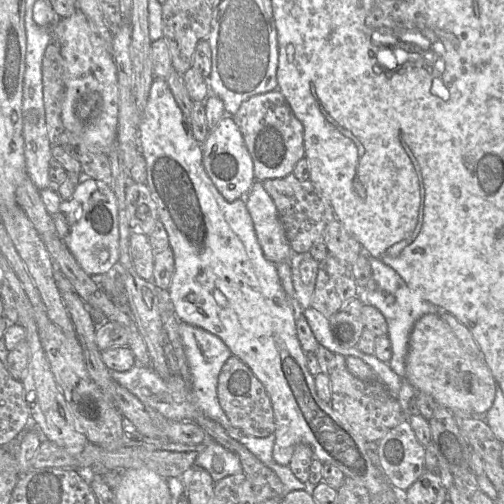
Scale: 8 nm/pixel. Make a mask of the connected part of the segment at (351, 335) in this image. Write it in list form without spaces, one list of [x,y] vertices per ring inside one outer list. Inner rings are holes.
[[[357,296],[335,313],[330,319],[330,329],[334,339],[343,347],[352,348],[358,345],[365,329],[363,322],[362,296]]]

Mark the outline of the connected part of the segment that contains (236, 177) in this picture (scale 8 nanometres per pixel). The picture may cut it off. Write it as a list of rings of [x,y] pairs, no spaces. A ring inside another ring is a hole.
[[[224,115],[218,125],[209,131],[201,148],[205,171],[221,195],[228,202],[246,196],[255,182],[254,165],[234,118]]]

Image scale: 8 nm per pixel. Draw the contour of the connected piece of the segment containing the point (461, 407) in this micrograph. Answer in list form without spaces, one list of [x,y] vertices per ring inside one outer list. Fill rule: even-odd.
[[[438,313],[419,318],[411,331],[405,378],[417,391],[431,396],[449,411],[486,414],[493,405],[497,382],[483,358],[470,354]]]

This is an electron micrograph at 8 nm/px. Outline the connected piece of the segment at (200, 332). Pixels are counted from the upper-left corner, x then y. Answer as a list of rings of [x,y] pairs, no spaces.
[[[185,322],[179,325],[186,364],[179,373],[171,374],[169,379],[162,379],[152,367],[136,364],[125,372],[111,371],[116,383],[129,390],[148,409],[154,410],[168,420],[177,422],[194,422],[199,413],[219,423],[229,431],[232,426],[219,405],[217,398],[217,382],[222,366],[232,356],[227,345],[216,335]]]

